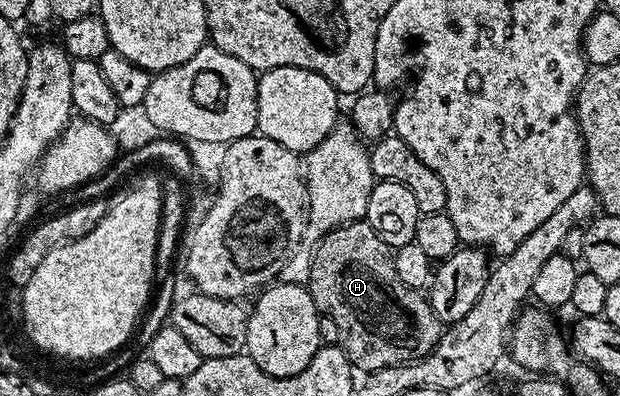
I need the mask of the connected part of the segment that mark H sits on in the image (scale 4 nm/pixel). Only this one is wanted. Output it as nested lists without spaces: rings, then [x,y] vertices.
[[[365,219],[330,229],[318,238],[316,245],[319,246],[315,253],[310,254],[311,270],[305,288],[320,314],[337,323],[337,331],[341,331],[339,344],[347,352],[347,358],[356,370],[363,369],[362,372],[368,374],[381,371],[383,367],[408,365],[410,361],[419,361],[430,355],[445,332],[444,326],[433,311],[430,300],[420,290],[405,287],[405,283],[401,283],[391,246],[380,239],[377,231],[373,231]]]

